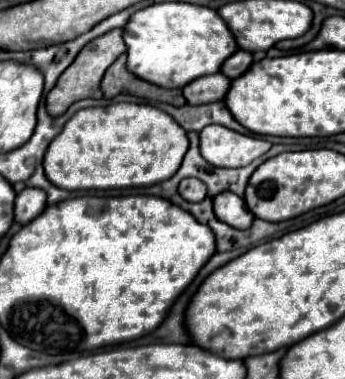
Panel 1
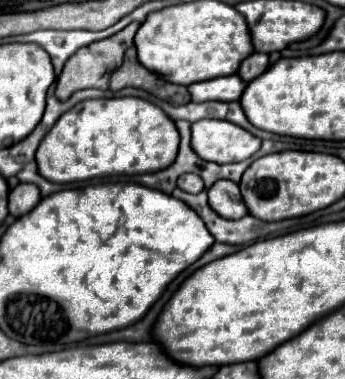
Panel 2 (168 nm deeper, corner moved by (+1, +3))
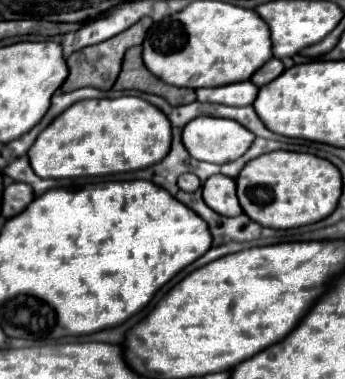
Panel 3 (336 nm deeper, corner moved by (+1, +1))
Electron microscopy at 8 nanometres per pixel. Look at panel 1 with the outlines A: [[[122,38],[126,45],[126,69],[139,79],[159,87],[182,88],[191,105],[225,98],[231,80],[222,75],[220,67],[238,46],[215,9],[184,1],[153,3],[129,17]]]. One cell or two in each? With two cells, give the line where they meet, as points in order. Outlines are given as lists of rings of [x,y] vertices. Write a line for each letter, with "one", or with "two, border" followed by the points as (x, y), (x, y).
A: two, border (219, 72), (203, 74), (200, 77), (194, 78), (182, 88)

